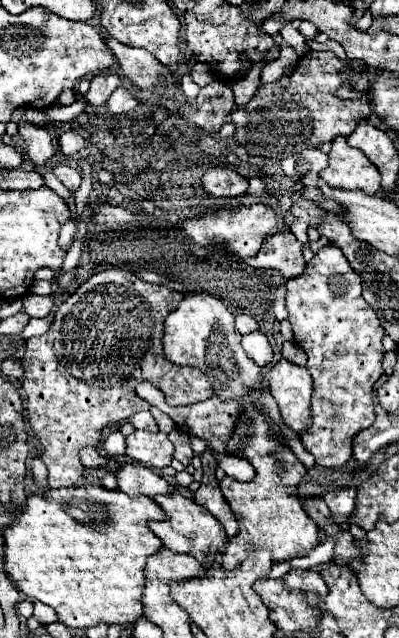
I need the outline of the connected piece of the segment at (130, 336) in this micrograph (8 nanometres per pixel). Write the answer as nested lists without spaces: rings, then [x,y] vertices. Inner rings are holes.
[[[106,268],[80,284],[80,288],[58,306],[56,320],[44,336],[30,338],[26,342],[26,352],[22,358],[22,388],[26,392],[28,422],[34,430],[40,458],[48,468],[50,488],[80,486],[84,466],[80,464],[78,452],[88,444],[98,444],[102,426],[126,420],[130,414],[150,408],[150,404],[136,394],[136,386],[140,382],[146,380],[158,386],[166,394],[166,402],[170,406],[184,406],[212,396],[210,382],[198,368],[168,362],[162,354],[162,346],[158,346],[162,344],[164,320],[172,310],[176,310],[182,298],[182,292],[148,284],[126,268]]]

